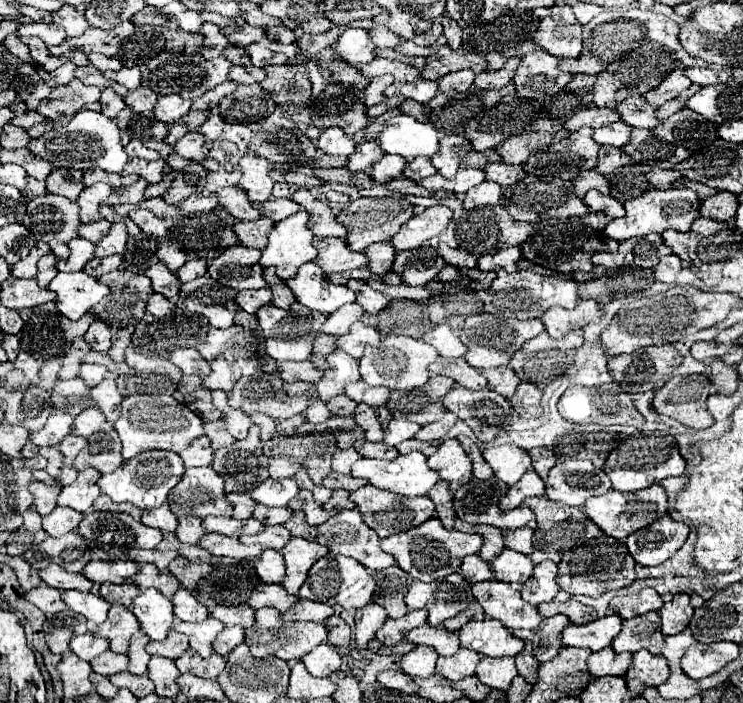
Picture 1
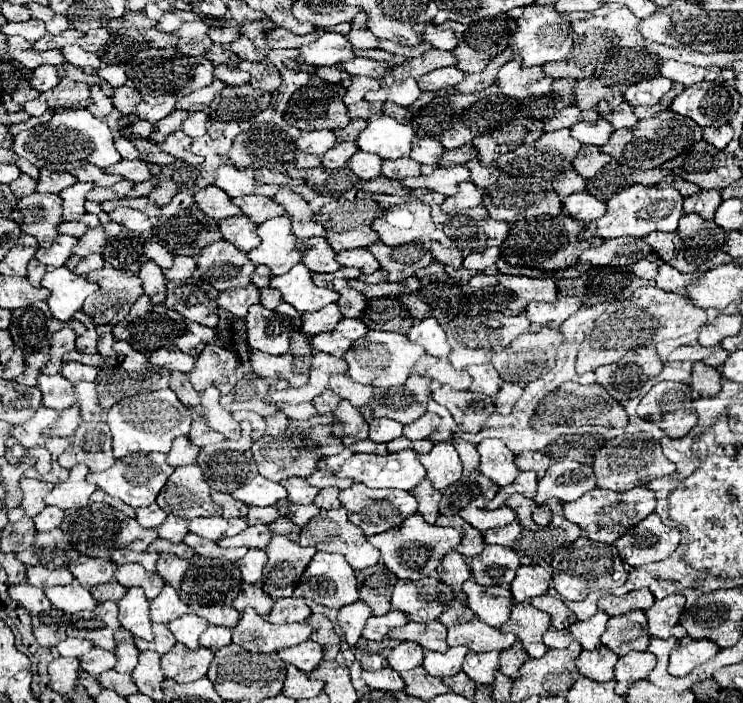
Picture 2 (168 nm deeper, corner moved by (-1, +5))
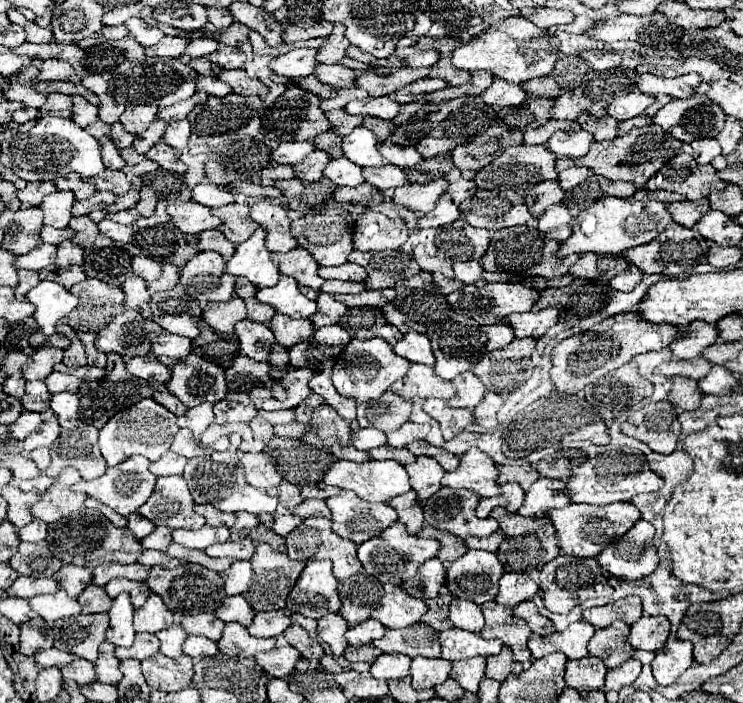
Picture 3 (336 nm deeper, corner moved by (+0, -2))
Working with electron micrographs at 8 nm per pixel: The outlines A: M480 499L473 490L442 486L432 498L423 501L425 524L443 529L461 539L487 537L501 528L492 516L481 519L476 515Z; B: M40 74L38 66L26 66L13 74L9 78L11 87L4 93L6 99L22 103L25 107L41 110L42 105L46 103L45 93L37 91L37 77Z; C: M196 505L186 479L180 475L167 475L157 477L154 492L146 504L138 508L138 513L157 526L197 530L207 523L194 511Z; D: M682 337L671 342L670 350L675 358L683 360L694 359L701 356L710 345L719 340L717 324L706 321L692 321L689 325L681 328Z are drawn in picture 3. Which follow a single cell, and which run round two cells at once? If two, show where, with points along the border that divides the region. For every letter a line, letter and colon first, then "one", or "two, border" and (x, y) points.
A: one
B: one
C: one
D: one

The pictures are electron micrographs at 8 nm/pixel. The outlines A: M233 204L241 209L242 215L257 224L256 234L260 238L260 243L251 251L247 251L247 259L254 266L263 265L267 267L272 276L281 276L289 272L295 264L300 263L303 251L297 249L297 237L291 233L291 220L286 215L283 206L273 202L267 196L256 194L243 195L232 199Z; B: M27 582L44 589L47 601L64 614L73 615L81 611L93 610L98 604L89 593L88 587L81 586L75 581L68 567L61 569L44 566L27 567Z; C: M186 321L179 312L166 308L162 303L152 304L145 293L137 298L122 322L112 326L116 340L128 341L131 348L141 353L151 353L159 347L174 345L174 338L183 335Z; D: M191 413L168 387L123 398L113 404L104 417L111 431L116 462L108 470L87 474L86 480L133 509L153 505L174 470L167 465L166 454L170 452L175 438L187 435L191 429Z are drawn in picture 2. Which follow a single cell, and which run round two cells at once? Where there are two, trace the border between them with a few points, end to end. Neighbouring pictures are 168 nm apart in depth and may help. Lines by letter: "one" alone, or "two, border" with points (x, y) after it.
A: two, border (285, 215), (273, 216), (257, 225)
B: two, border (74, 581), (58, 584), (43, 588)
C: one
D: two, border (165, 454), (159, 451), (135, 451), (116, 459)

